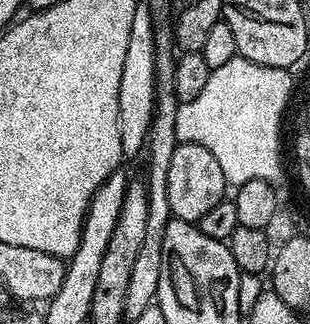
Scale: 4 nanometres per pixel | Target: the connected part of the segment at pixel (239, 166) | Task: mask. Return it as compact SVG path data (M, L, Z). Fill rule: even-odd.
M236 56L221 68L212 70L205 89L188 102L179 102L176 108L176 140L178 143L201 144L213 152L213 160L221 164L221 172L229 180L256 178L279 184L283 178L283 158L279 155L279 121L291 98L291 73L287 68L262 66L248 58Z

